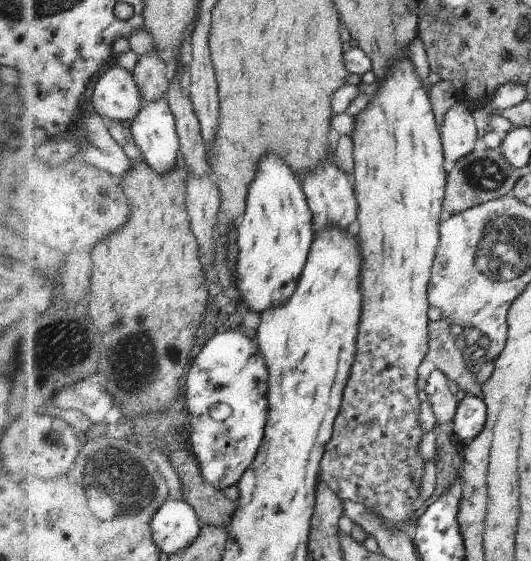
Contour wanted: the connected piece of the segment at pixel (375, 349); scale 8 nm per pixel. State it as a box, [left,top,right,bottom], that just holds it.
[320,57,447,530]

